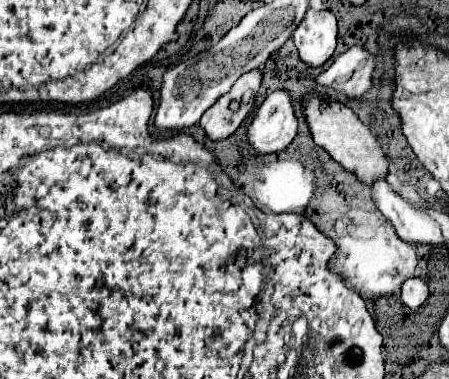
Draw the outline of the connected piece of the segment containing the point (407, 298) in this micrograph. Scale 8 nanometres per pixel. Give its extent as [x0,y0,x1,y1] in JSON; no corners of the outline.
[401,278,429,310]

